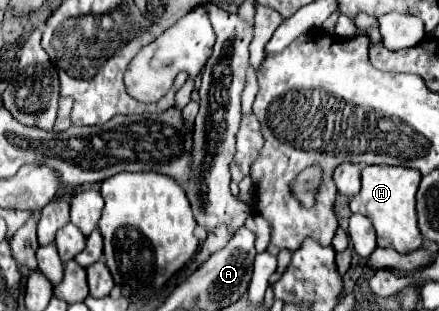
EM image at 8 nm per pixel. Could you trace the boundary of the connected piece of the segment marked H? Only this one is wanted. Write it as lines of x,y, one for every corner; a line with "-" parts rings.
365,166
361,172
361,192
349,202
351,212
363,214
371,220
377,232
377,246
395,248
401,254
415,252
423,246
423,236
417,226
415,192
419,188
421,172
401,166

